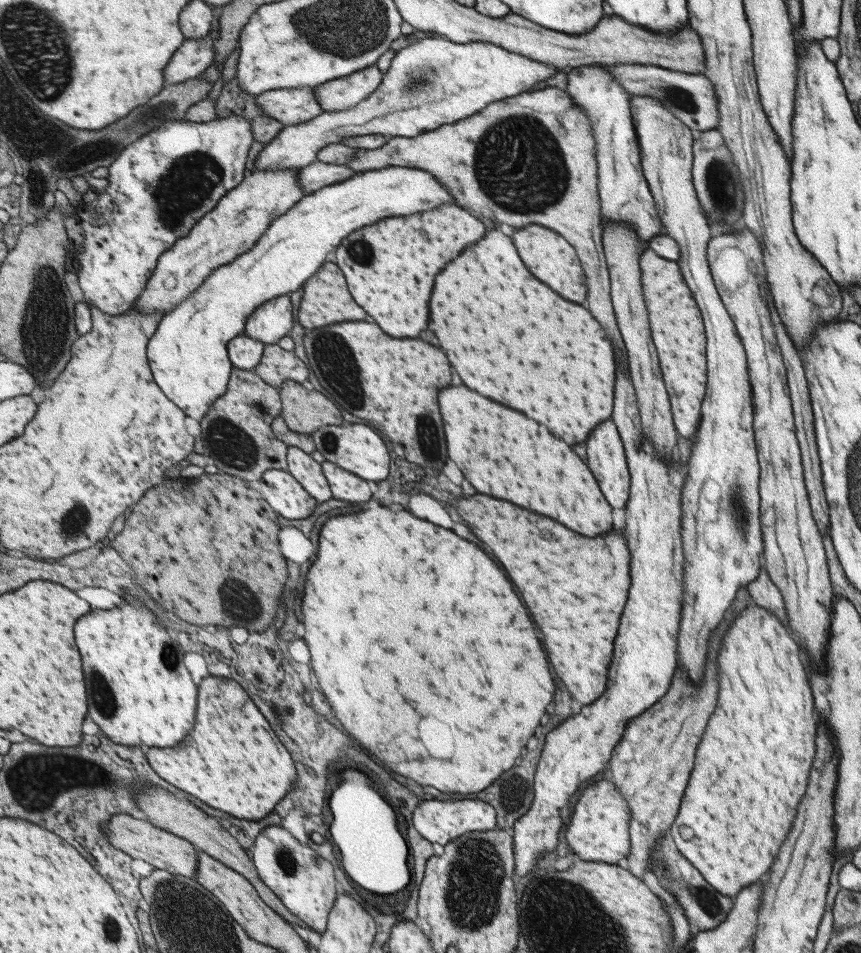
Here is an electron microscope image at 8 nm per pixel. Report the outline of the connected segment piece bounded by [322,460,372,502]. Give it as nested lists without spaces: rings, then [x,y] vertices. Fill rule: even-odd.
[[[325,460],[322,464],[336,499],[347,502],[367,502],[369,500],[369,494],[372,493],[369,492],[366,480],[361,480],[361,477],[347,472],[345,468],[333,462]]]

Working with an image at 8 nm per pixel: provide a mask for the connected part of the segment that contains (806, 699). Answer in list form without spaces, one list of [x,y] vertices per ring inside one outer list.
[[[754,604],[746,606],[733,619],[729,631],[725,631],[725,644],[721,644],[720,650],[717,651],[717,668],[721,668],[721,708],[717,708],[717,716],[709,720],[709,732],[705,732],[705,740],[701,740],[701,752],[697,752],[697,768],[693,768],[693,784],[689,784],[689,796],[685,796],[685,804],[680,804],[679,814],[666,835],[669,835],[681,856],[697,869],[709,886],[733,898],[745,886],[751,886],[752,883],[762,879],[761,874],[767,872],[775,854],[780,854],[781,842],[785,842],[785,838],[788,838],[785,834],[793,821],[793,816],[797,813],[797,802],[805,793],[807,775],[815,755],[815,720],[813,720],[813,700],[807,686],[807,678],[799,662],[797,644],[789,638],[781,622],[777,622],[777,618],[765,608]]]

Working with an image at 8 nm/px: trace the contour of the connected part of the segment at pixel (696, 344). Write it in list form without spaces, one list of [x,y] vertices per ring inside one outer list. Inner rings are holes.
[[[647,248],[641,254],[641,272],[645,272],[649,324],[653,324],[653,344],[657,344],[657,360],[663,386],[669,396],[672,422],[678,436],[689,439],[696,434],[701,419],[701,401],[707,380],[703,321],[676,261],[665,260]]]

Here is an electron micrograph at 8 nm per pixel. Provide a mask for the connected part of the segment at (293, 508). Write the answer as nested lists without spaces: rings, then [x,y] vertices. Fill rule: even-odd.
[[[271,469],[260,480],[260,491],[269,504],[289,520],[309,518],[319,501],[288,470]]]

